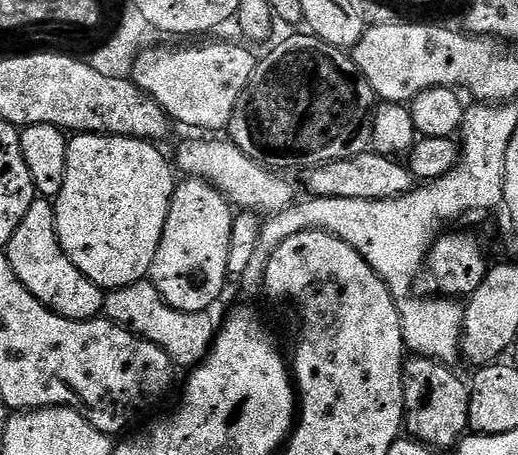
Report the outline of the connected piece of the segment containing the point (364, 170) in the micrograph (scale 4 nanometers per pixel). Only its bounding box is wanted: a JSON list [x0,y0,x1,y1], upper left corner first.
[306,150,415,200]

